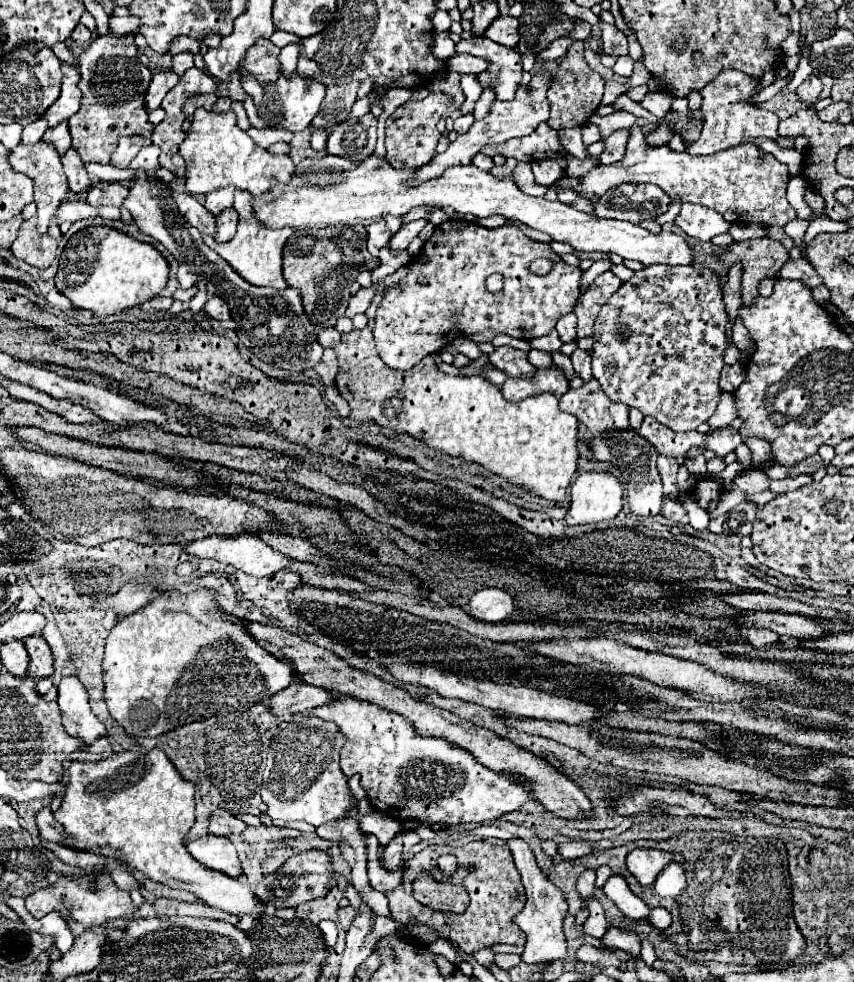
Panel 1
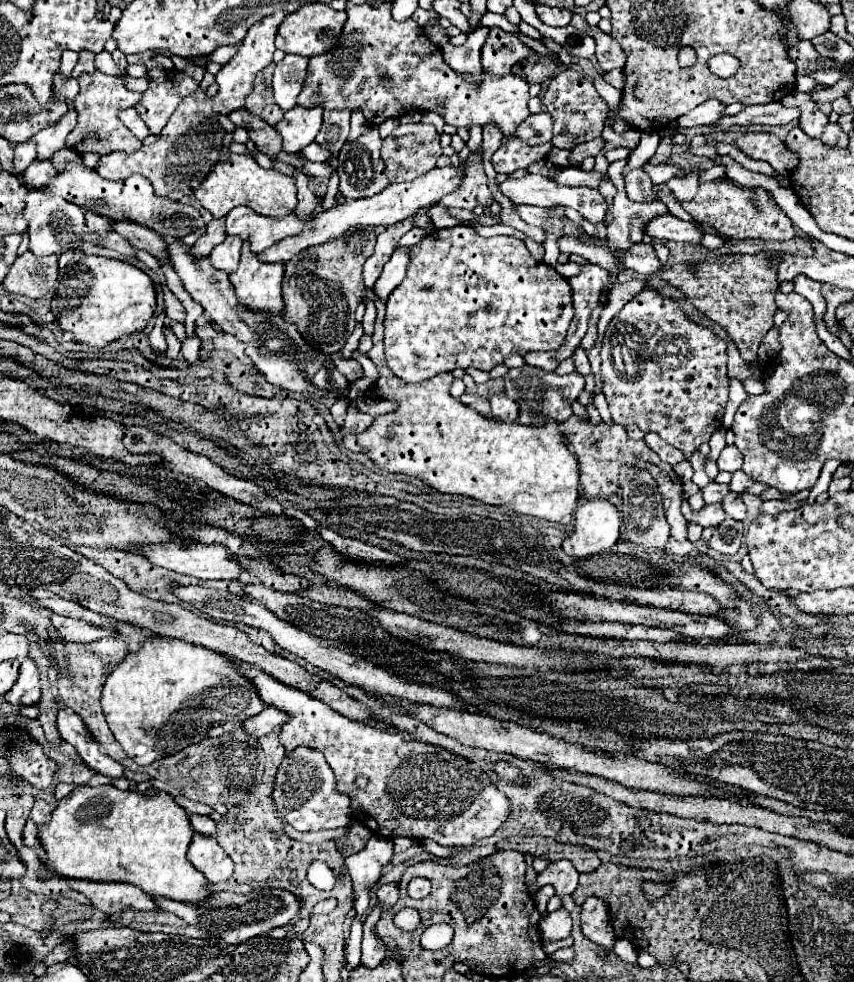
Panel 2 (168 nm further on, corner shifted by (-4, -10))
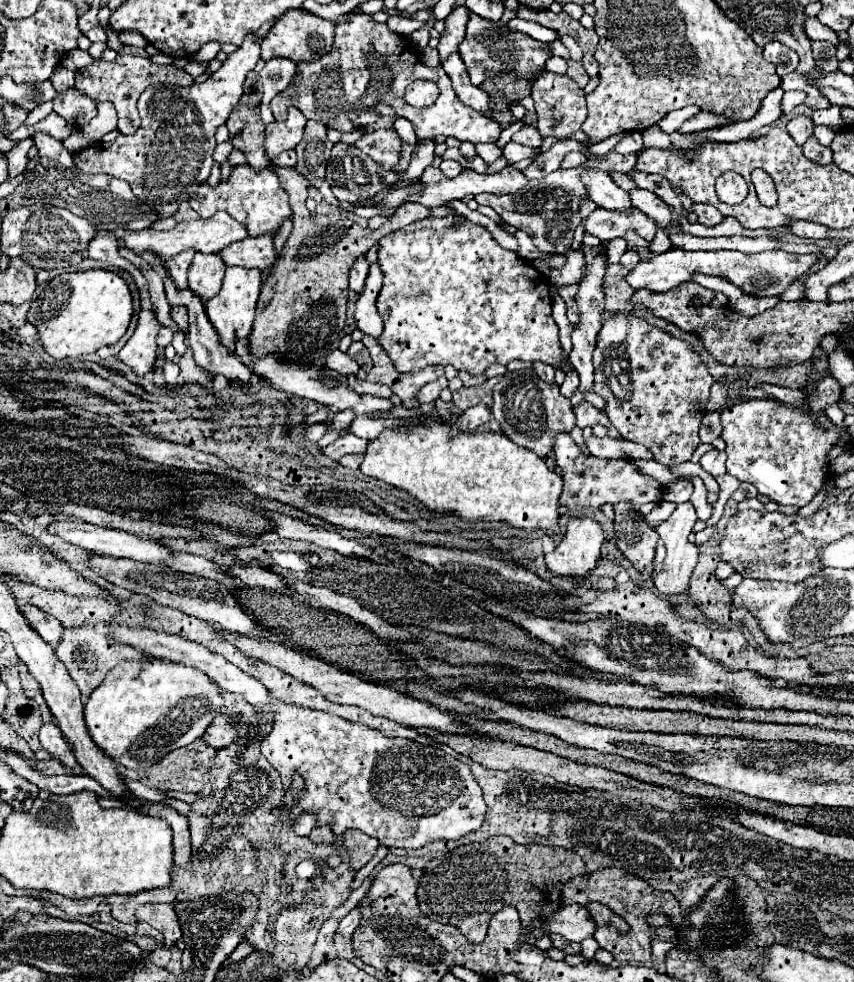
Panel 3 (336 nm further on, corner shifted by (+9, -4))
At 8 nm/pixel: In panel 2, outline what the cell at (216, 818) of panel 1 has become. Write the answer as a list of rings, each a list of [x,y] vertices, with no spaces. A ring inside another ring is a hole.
[[[189,815],[189,819],[191,819],[191,825],[197,833],[207,835],[207,837],[213,837],[217,833],[217,823],[211,817],[207,817],[207,815]]]

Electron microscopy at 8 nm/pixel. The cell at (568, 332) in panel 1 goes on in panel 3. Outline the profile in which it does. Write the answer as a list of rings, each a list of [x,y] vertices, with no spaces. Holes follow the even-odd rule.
[[[570,371],[568,375],[566,375],[566,381],[560,385],[560,393],[562,395],[566,395],[568,399],[572,397],[572,393],[578,389],[578,379],[576,379],[576,373],[574,371]]]

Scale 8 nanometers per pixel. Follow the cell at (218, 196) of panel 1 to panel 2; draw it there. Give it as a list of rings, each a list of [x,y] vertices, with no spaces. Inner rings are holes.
[[[225,217],[211,219],[211,221],[207,223],[207,231],[205,231],[203,237],[199,237],[199,241],[193,245],[191,253],[193,253],[195,257],[209,255],[211,249],[213,249],[215,245],[219,245],[223,239],[225,239]]]

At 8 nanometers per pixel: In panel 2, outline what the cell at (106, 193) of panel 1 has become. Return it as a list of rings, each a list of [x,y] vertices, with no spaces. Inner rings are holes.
[[[117,219],[117,221],[111,221],[113,229],[123,235],[131,245],[139,247],[139,249],[145,249],[149,251],[151,255],[155,255],[157,259],[167,259],[167,253],[165,253],[165,241],[159,233],[155,233],[153,229],[137,223],[137,221],[131,221],[131,219]]]

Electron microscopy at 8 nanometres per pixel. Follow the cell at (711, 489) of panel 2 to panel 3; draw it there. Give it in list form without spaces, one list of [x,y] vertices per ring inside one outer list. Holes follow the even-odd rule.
[[[676,479],[676,481],[672,481],[668,487],[664,487],[662,499],[670,501],[670,503],[682,503],[682,501],[688,501],[688,499],[690,499],[692,491],[694,491],[694,487],[692,487],[690,481]]]

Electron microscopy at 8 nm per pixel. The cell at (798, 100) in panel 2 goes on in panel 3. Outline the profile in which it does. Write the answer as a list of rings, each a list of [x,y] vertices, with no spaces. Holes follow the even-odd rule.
[[[798,115],[798,117],[794,117],[792,121],[788,121],[786,131],[788,131],[788,133],[792,135],[792,139],[802,147],[802,145],[808,141],[808,137],[812,135],[812,131],[814,131],[814,123],[810,121],[810,117]]]

